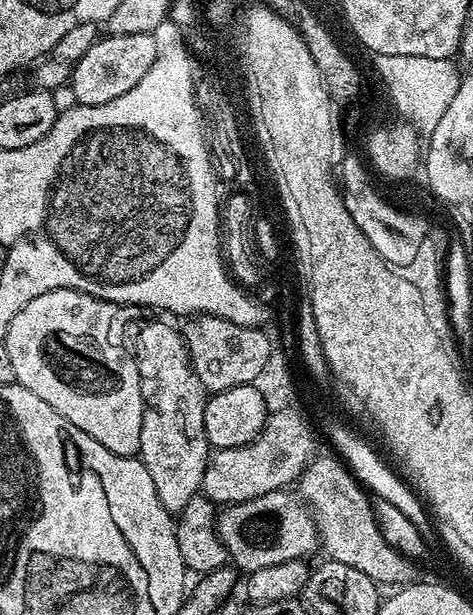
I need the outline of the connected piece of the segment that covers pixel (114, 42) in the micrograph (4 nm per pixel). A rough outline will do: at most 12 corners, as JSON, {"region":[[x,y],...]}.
{"region":[[150,33],[103,35],[74,62],[80,105],[125,95],[153,67]]}

